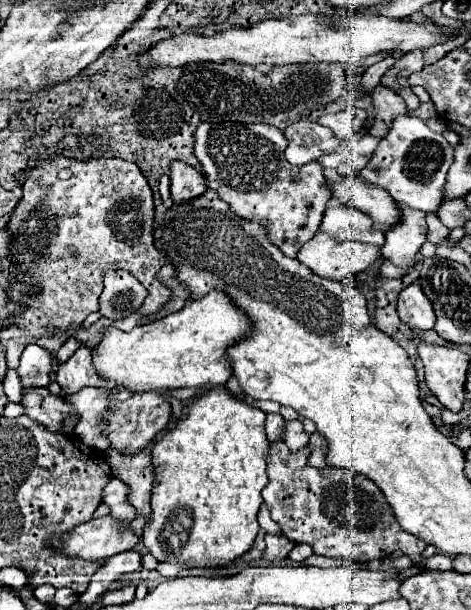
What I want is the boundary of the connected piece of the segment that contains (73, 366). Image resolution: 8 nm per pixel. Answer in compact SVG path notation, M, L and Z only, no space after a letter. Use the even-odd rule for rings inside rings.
M78 349L66 363L58 365L56 381L62 387L64 395L72 395L82 387L112 387L114 383L106 383L96 375L94 365L90 363L90 349Z

